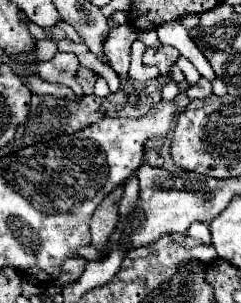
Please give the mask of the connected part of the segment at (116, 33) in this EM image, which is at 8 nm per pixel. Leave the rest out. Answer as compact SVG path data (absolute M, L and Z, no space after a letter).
M119 25L109 31L109 37L105 41L105 55L109 59L109 65L121 77L123 91L129 95L131 103L137 99L137 93L129 83L127 71L129 71L129 49L135 39L137 39L137 31L131 29L131 25Z

